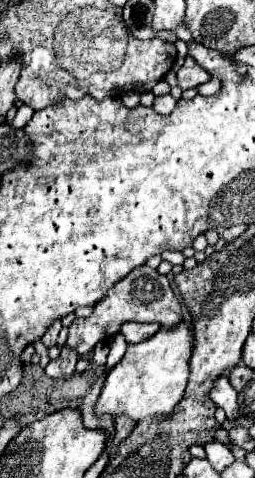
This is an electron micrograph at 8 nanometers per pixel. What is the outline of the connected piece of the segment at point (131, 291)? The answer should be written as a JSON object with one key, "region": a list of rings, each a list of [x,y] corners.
{"region":[[[148,266],[134,268],[126,278],[122,278],[122,282],[118,282],[118,286],[112,286],[108,290],[106,298],[102,298],[94,306],[92,316],[88,316],[86,320],[76,318],[70,324],[66,344],[72,350],[76,350],[80,356],[84,356],[84,354],[90,354],[96,344],[110,342],[120,332],[120,326],[124,322],[138,322],[138,320],[154,320],[164,328],[174,328],[182,322],[182,306],[180,306],[178,298],[174,296],[168,278]]]}

